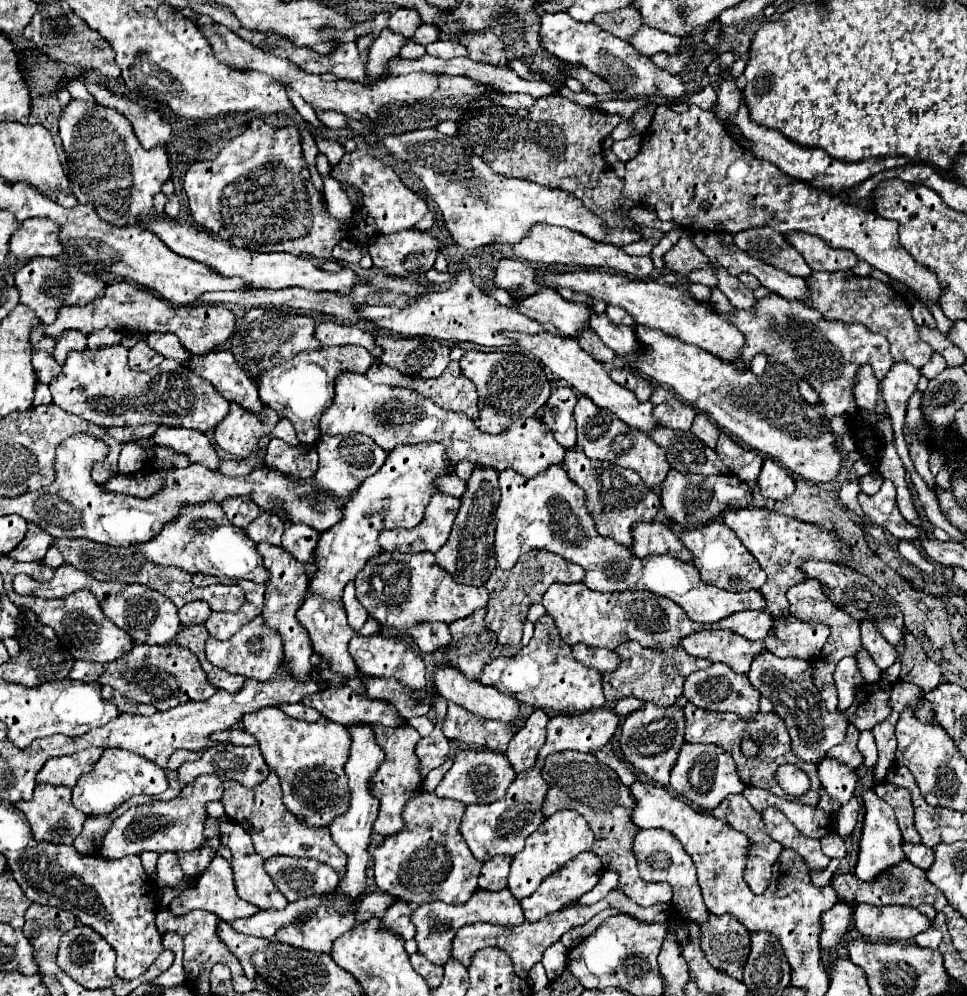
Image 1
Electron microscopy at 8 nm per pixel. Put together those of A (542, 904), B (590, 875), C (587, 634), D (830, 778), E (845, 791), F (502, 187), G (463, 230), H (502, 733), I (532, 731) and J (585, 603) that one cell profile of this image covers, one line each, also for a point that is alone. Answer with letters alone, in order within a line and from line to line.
A B
C J
D E
F G
H
I

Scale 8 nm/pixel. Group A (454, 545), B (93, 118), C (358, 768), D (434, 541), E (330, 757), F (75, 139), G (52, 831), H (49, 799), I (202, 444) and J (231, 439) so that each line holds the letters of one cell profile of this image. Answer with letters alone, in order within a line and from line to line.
A
B F
C
D
E
G H
I
J

